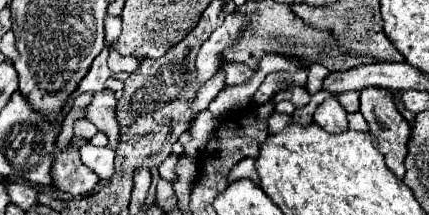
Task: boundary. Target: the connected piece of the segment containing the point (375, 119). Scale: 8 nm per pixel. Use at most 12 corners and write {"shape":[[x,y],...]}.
{"shape":[[364,88],[360,112],[388,168],[404,178],[410,122],[392,92]]}

